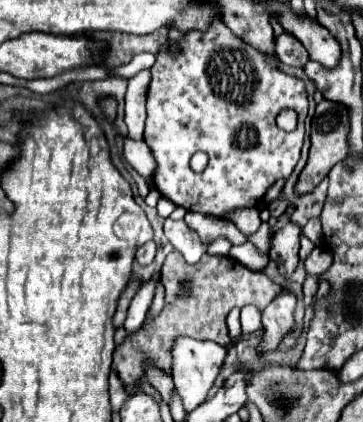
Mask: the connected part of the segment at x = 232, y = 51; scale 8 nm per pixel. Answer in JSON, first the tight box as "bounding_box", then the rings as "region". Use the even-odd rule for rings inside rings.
{"bounding_box":[144,19,308,217],"region":[[[220,19],[212,21],[212,25],[208,27],[208,31],[188,31],[188,35],[184,33],[184,37],[176,41],[176,47],[180,49],[178,55],[172,55],[168,51],[168,47],[170,47],[170,43],[164,43],[160,47],[160,51],[156,55],[156,63],[152,65],[152,83],[150,83],[150,91],[148,91],[148,103],[146,103],[148,119],[146,119],[146,131],[144,131],[144,141],[152,149],[152,153],[156,157],[156,163],[158,163],[158,169],[154,173],[154,181],[156,181],[156,187],[158,187],[160,195],[164,195],[166,199],[170,199],[174,205],[184,207],[186,211],[198,211],[198,213],[212,215],[212,217],[222,217],[224,213],[228,213],[232,209],[254,207],[254,205],[262,203],[268,187],[274,181],[278,181],[278,179],[288,179],[290,173],[292,173],[292,169],[296,167],[296,163],[300,159],[300,149],[302,149],[302,141],[304,141],[304,119],[306,119],[306,113],[308,113],[308,93],[306,93],[304,81],[298,79],[298,77],[292,77],[292,75],[286,75],[286,73],[274,69],[268,63],[268,55],[266,53],[256,51],[250,43],[242,41],[240,37],[236,37]],[[282,109],[294,109],[298,113],[298,127],[292,133],[286,133],[280,127],[276,127],[276,115]],[[196,151],[204,151],[208,155],[208,165],[206,165],[206,169],[202,173],[194,173],[190,169],[190,165],[188,165],[190,157]]]}

